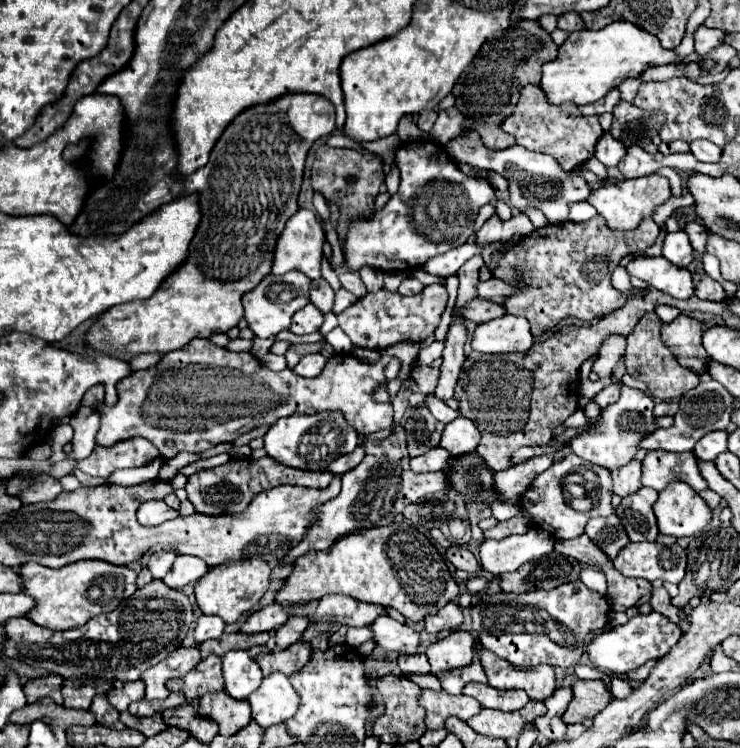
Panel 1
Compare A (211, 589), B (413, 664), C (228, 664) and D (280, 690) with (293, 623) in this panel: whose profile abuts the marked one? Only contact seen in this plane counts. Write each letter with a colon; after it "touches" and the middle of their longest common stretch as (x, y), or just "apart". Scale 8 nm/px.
A: apart
B: apart
C: apart
D: apart

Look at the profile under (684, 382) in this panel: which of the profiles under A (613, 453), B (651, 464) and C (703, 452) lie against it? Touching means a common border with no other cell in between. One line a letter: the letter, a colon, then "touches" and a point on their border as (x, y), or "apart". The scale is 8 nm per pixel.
A: touches (651, 396)
B: apart
C: apart

